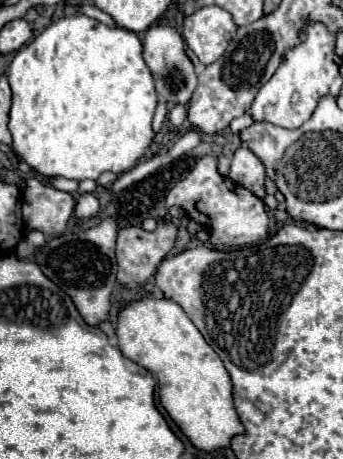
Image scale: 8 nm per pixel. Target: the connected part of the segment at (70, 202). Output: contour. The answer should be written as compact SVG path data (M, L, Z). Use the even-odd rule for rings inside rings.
M35 177L27 181L23 201L23 219L27 227L57 237L65 231L67 221L73 215L73 207L75 199L69 193L57 191Z

